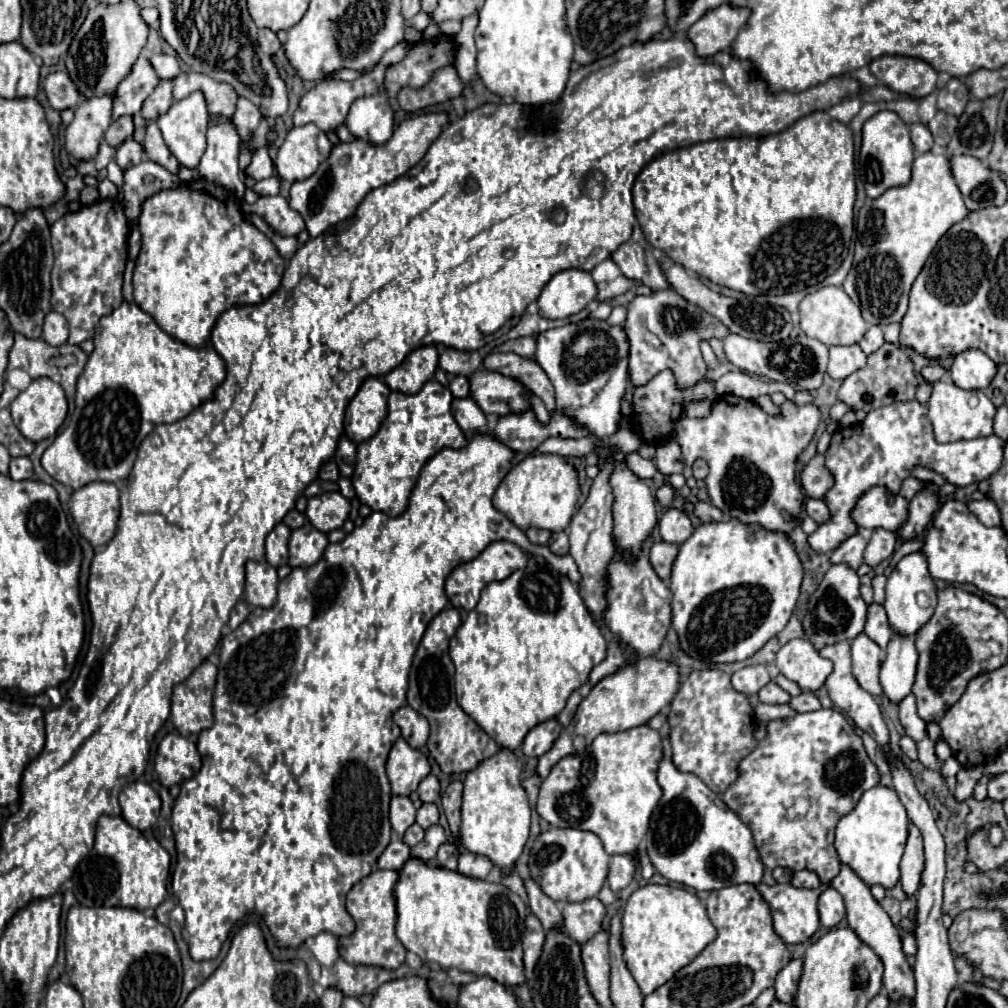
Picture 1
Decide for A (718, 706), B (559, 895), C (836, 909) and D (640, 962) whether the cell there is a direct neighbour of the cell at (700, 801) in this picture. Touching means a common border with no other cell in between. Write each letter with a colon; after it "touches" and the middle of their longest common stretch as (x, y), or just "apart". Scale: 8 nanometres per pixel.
A: touches (691, 773)
B: apart
C: apart
D: touches (690, 889)

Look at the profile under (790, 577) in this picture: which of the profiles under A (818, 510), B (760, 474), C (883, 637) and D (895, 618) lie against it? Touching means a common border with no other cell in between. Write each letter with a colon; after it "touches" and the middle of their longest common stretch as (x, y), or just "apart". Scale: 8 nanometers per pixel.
A: apart
B: touches (757, 526)
C: apart
D: apart

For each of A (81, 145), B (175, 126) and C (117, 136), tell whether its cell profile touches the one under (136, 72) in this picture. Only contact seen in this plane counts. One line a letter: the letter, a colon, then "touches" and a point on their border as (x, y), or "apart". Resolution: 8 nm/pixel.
A: touches (111, 107)
B: apart
C: touches (122, 115)

